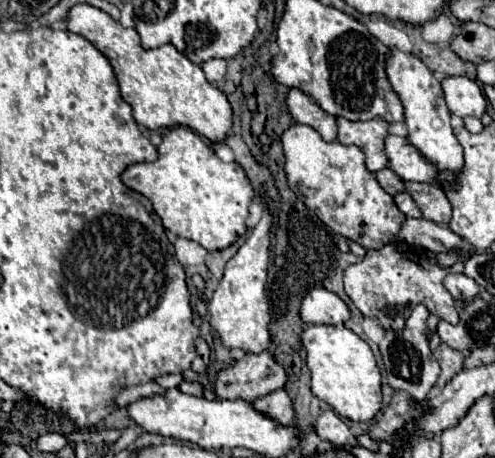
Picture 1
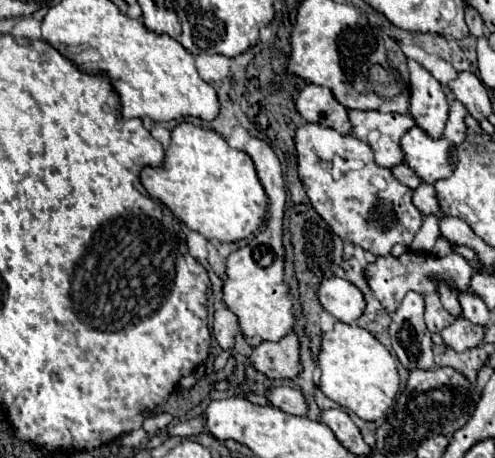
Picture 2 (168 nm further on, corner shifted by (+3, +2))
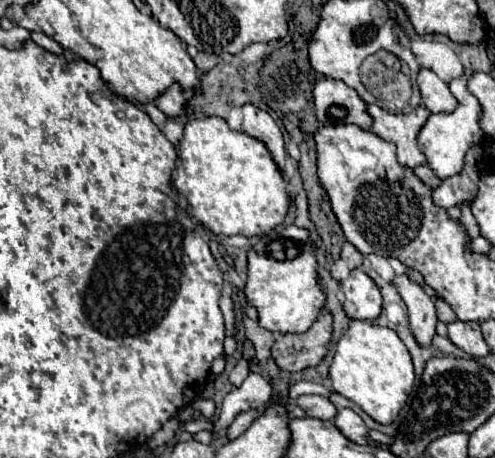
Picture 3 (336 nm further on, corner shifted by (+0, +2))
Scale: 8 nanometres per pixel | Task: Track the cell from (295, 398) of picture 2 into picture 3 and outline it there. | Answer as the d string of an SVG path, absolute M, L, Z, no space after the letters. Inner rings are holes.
M301 395L297 397L295 401L309 417L315 417L315 419L327 419L331 421L337 413L337 409L333 407L333 403L327 399L327 397L321 397L321 395Z

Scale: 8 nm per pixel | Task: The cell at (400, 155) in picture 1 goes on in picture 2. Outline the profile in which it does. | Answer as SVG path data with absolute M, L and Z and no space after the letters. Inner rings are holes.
M452 101L450 103L450 117L446 123L446 129L442 133L440 139L432 139L424 129L420 127L412 127L400 141L404 153L406 153L406 163L418 173L418 177L424 183L436 183L438 179L446 179L448 175L454 173L456 169L456 147L466 139L466 123L464 117L468 115L466 107L460 101Z

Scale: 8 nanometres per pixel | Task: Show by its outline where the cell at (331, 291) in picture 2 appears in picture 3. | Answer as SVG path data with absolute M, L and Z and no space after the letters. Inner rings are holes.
M353 269L349 277L341 281L341 291L345 295L343 309L351 319L373 321L381 313L381 293L361 269Z

